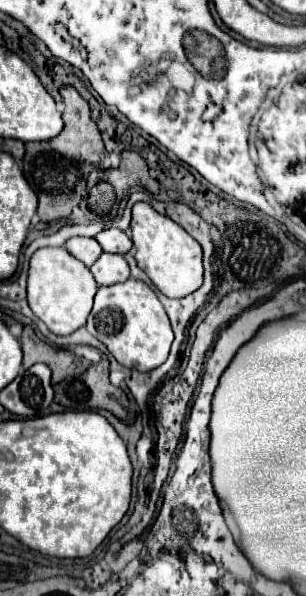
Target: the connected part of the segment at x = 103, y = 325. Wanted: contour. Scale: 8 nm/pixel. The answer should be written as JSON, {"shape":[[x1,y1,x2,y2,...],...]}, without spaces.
{"shape":[[135,278,111,286,99,286,95,306,87,320,87,330,107,346,121,366,137,372,149,372,161,366,167,360,173,342,173,330,163,304,145,282]]}

